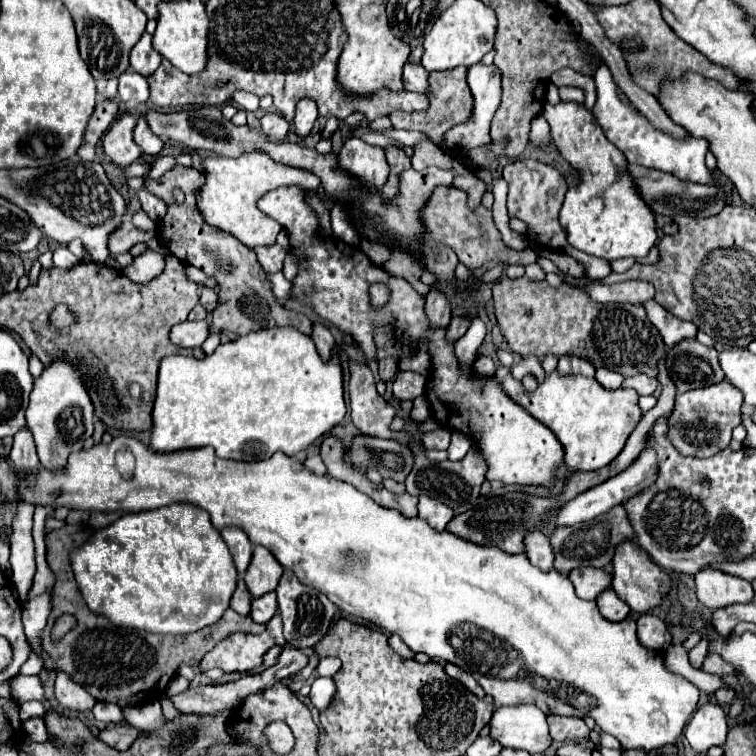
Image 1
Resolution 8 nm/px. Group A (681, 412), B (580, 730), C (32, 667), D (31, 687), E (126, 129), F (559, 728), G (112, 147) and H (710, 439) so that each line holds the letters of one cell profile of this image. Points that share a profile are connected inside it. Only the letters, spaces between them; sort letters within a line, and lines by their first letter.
A H
B F
C
D
E G

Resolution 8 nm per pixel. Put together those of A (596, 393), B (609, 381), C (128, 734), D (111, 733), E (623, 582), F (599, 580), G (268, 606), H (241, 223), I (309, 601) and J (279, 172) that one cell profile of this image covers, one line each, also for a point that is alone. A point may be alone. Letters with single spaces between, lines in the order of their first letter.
A
B
C D
E
F
G
H J
I

